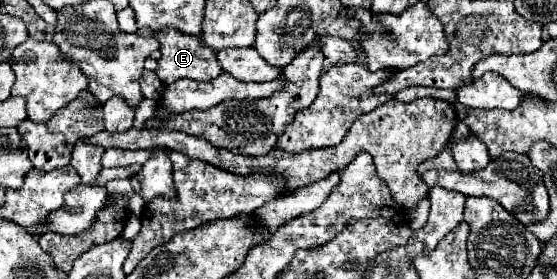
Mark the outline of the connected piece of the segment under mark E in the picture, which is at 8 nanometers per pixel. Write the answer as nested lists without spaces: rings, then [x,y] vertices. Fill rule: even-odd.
[[[176,29],[158,31],[154,37],[160,41],[160,59],[154,73],[162,83],[170,85],[176,79],[212,81],[222,73],[216,53],[210,47],[202,47],[196,37]]]

